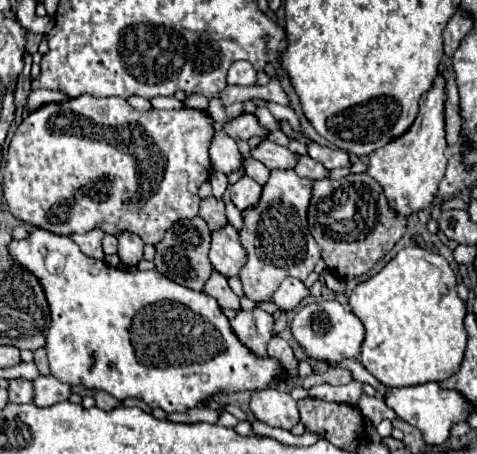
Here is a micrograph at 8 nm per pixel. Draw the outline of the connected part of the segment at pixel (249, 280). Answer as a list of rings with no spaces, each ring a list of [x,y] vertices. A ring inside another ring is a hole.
[[[294,170],[270,172],[270,180],[262,188],[258,206],[242,214],[244,228],[240,230],[240,240],[248,252],[248,262],[240,272],[240,280],[250,300],[268,300],[284,278],[294,276],[298,280],[306,280],[314,270],[320,250],[306,222],[310,196],[312,180],[296,176]]]

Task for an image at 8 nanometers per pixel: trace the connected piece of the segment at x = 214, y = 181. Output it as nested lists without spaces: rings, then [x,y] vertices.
[[[214,172],[214,176],[210,178],[210,184],[212,184],[212,190],[214,190],[214,196],[218,200],[222,200],[224,192],[226,192],[226,186],[228,186],[228,178],[222,174],[222,172]]]

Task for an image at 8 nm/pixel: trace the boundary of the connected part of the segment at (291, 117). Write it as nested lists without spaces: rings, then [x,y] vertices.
[[[266,102],[266,104],[268,104],[268,110],[272,112],[272,116],[274,116],[276,120],[284,120],[284,118],[286,118],[296,132],[302,132],[302,126],[300,126],[300,122],[298,122],[298,116],[296,116],[290,108],[280,106],[280,104],[276,104],[276,102]]]

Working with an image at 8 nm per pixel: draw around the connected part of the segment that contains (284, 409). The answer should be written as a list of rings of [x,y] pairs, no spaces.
[[[276,388],[258,390],[250,400],[250,408],[256,418],[268,426],[290,430],[300,422],[298,402],[288,392],[280,392]]]

